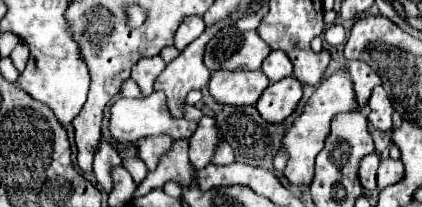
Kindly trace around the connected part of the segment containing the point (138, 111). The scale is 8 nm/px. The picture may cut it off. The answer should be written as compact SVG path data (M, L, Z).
M154 91L152 95L144 97L142 101L114 101L110 107L110 135L114 141L124 143L124 145L136 145L138 139L142 137L152 137L152 135L170 135L174 141L178 139L190 139L198 127L196 121L186 121L184 117L172 117L166 105L166 95L164 91Z

